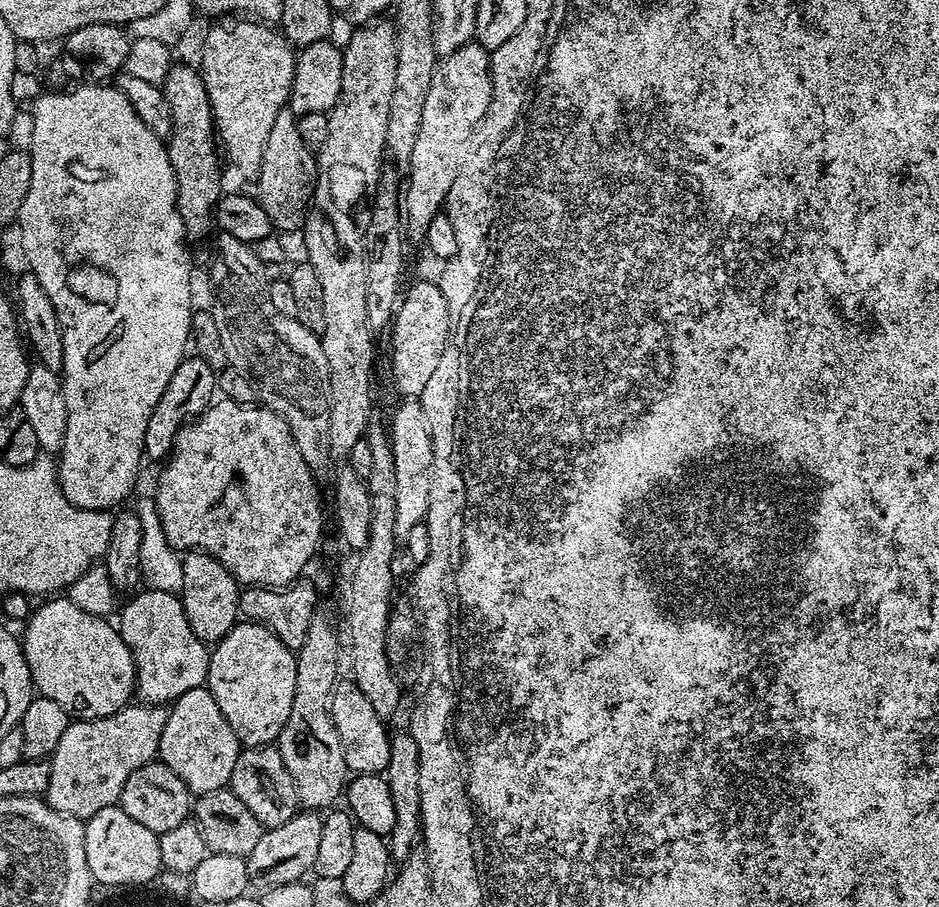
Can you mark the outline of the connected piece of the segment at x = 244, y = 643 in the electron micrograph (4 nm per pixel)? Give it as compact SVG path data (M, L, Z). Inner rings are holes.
M238 622L230 630L230 634L226 634L223 639L214 645L208 658L208 678L206 686L214 694L214 700L218 702L218 708L222 710L222 714L226 718L226 722L230 722L230 730L234 730L234 734L238 738L238 742L244 748L266 748L275 745L282 734L282 726L286 726L286 718L290 718L290 705L294 703L294 682L296 681L296 658L293 649L288 648L274 633L266 626L261 624L253 624L251 622Z

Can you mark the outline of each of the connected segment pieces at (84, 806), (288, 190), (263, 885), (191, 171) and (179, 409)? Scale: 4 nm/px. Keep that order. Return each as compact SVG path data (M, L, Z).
M125 706L119 712L97 720L73 719L66 726L66 734L58 738L58 746L52 751L50 763L50 786L46 793L46 803L62 814L70 814L74 818L87 822L98 810L113 807L122 794L122 786L126 786L126 778L138 770L138 766L146 766L157 759L160 750L162 730L166 726L168 708L164 706Z
M285 106L278 110L274 120L273 129L267 138L266 148L263 150L263 162L256 179L256 197L260 205L269 215L272 227L278 232L289 232L290 230L302 230L307 220L308 209L311 208L312 197L315 195L317 164L313 149L306 146L297 128L298 117L293 114L292 108Z
M300 810L290 818L290 822L282 822L282 826L269 828L258 838L254 850L247 856L248 879L260 890L267 890L283 884L295 884L305 879L307 872L316 867L318 858L318 842L322 838L322 822L324 816L316 810Z
M180 62L173 63L162 87L172 119L172 134L167 137L166 147L176 179L176 213L182 218L184 235L189 241L204 240L208 236L208 231L214 228L216 202L222 195L222 156L218 151L216 121L212 118L210 98L199 71L193 65L191 68L190 65Z
M196 354L189 355L180 361L178 370L170 378L166 390L162 390L162 398L158 398L158 406L154 406L154 414L150 414L150 422L146 422L146 438L144 454L150 461L167 461L172 455L172 443L184 425L207 410L218 392L218 372L207 361Z

